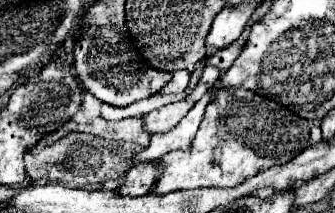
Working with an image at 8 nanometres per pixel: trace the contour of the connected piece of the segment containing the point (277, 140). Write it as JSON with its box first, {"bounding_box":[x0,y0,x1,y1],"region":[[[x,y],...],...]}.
{"bounding_box":[152,89,310,195],"region":[[[228,89],[218,91],[214,101],[206,107],[204,121],[196,133],[196,137],[190,143],[188,151],[168,153],[166,159],[160,159],[160,175],[152,189],[152,193],[166,195],[170,191],[182,191],[182,189],[196,189],[196,187],[236,187],[238,183],[246,181],[250,175],[256,175],[258,171],[266,171],[274,165],[288,163],[294,159],[294,155],[300,155],[310,143],[310,125],[306,119],[294,115],[292,111],[284,109],[282,105],[260,97],[246,89]]]}

